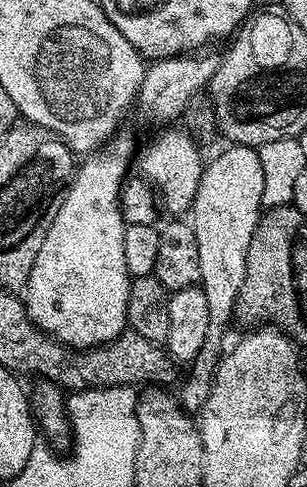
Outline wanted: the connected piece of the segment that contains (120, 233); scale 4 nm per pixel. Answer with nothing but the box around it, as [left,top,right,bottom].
[25,133,136,349]

